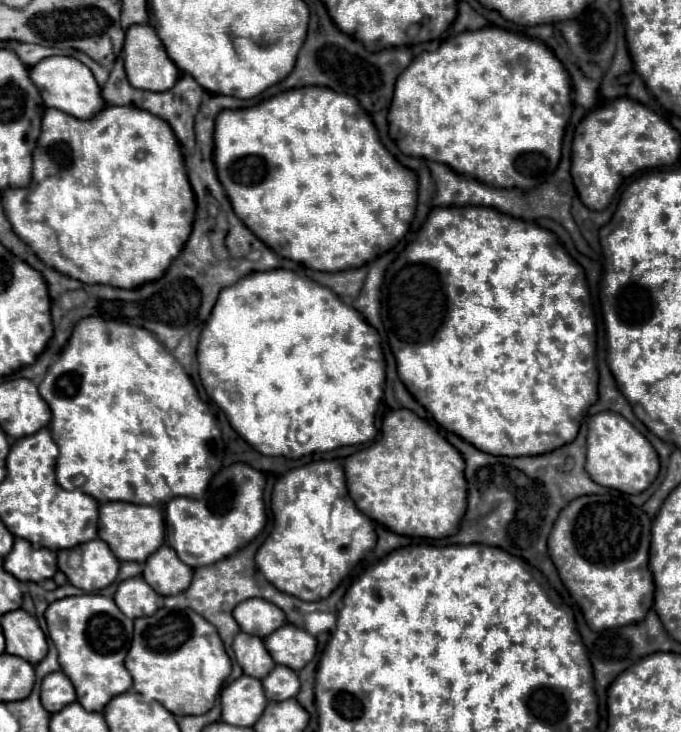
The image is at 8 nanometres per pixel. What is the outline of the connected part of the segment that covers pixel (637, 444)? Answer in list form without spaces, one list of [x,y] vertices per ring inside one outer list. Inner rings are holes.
[[[600,412],[588,420],[586,440],[586,472],[600,486],[620,490],[624,494],[644,492],[658,476],[660,462],[652,444],[620,414]]]

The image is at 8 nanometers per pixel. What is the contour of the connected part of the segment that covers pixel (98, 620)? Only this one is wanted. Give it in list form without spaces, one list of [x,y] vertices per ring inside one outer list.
[[[80,594],[80,596],[68,596],[62,600],[56,600],[46,610],[46,624],[48,624],[48,636],[54,642],[58,650],[58,662],[62,666],[62,672],[70,678],[78,702],[92,712],[102,712],[104,706],[110,702],[110,698],[124,694],[132,688],[132,676],[124,668],[124,658],[128,654],[128,634],[132,640],[132,620],[126,618],[112,598],[102,594]]]

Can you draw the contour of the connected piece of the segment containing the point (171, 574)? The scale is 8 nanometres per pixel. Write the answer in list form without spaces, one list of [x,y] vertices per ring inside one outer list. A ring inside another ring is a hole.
[[[164,544],[146,560],[142,578],[150,582],[160,596],[176,596],[190,586],[192,568],[174,554],[174,548]]]

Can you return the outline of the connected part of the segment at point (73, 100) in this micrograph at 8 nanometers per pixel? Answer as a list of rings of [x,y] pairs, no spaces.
[[[50,56],[38,62],[38,66],[30,68],[30,78],[38,86],[42,100],[48,108],[58,108],[76,118],[90,118],[98,110],[104,108],[104,100],[100,96],[100,86],[96,84],[92,72],[76,58],[70,56]]]

